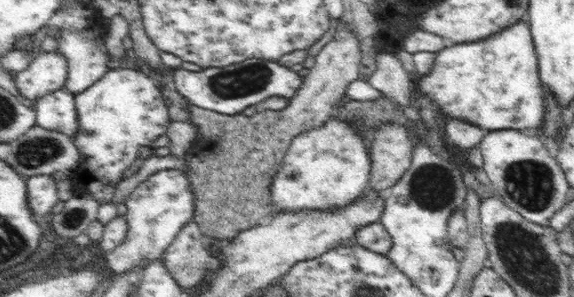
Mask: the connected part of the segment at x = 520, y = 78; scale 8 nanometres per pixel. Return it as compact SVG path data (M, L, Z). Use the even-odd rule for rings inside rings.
M526 19L498 34L462 44L448 44L436 53L428 74L421 76L420 90L433 100L433 108L445 118L464 118L487 131L540 130L545 113L545 90L538 74L538 59Z

